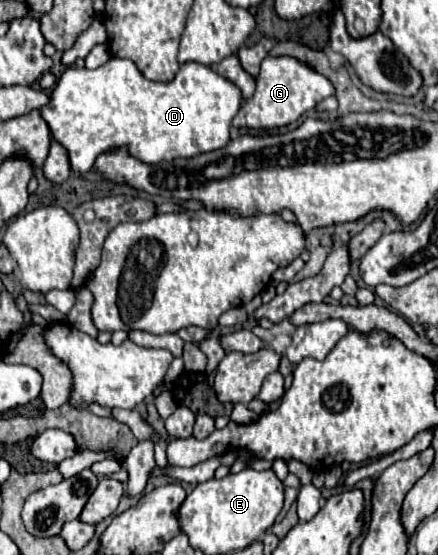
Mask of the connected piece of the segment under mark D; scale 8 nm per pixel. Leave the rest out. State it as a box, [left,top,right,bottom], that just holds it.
[41,56,241,174]

